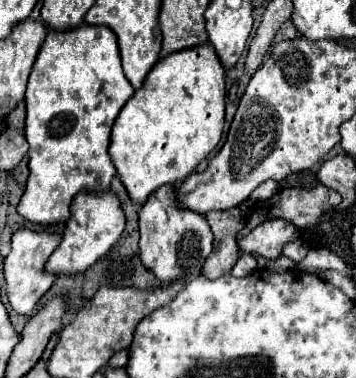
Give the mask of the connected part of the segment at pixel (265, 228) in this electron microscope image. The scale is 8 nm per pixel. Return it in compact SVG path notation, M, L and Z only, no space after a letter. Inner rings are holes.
M269 219L255 227L247 237L239 241L241 253L259 253L267 259L275 259L281 255L285 243L299 239L299 229L293 223L285 223L285 219Z

